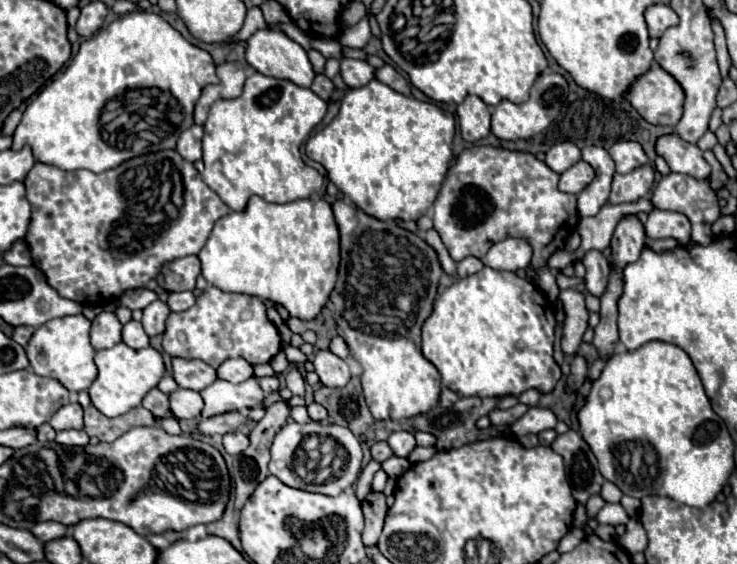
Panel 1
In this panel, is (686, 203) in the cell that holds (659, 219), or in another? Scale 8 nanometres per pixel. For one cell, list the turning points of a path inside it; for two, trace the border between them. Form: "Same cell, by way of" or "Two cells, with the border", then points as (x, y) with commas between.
Two cells, with the border (655, 209), (681, 212), (683, 215), (686, 215), (688, 217), (688, 220), (690, 220), (691, 222), (691, 243)

